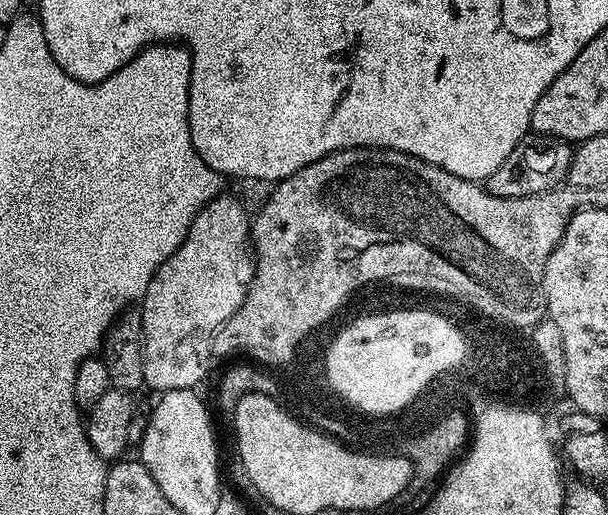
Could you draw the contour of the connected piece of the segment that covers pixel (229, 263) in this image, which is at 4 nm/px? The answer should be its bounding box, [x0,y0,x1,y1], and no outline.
[139,192,255,392]

